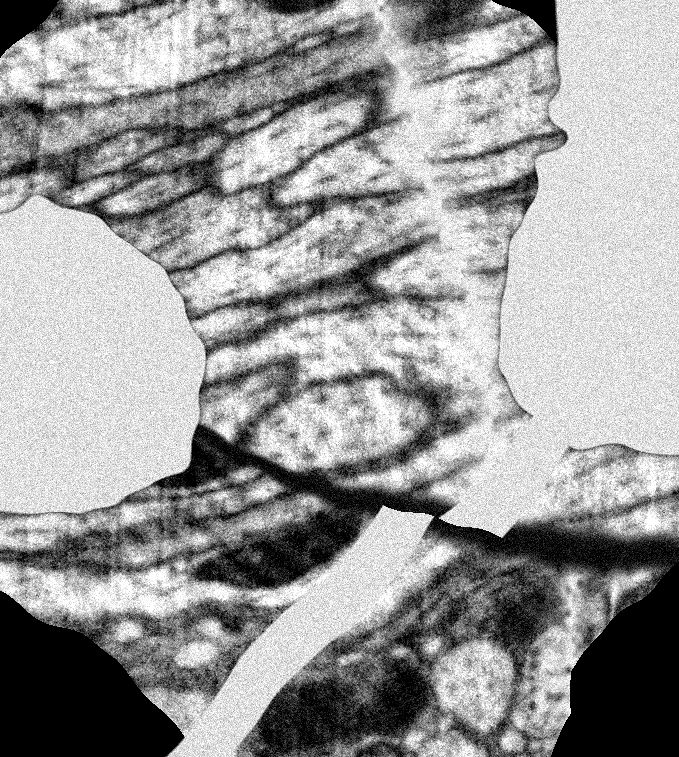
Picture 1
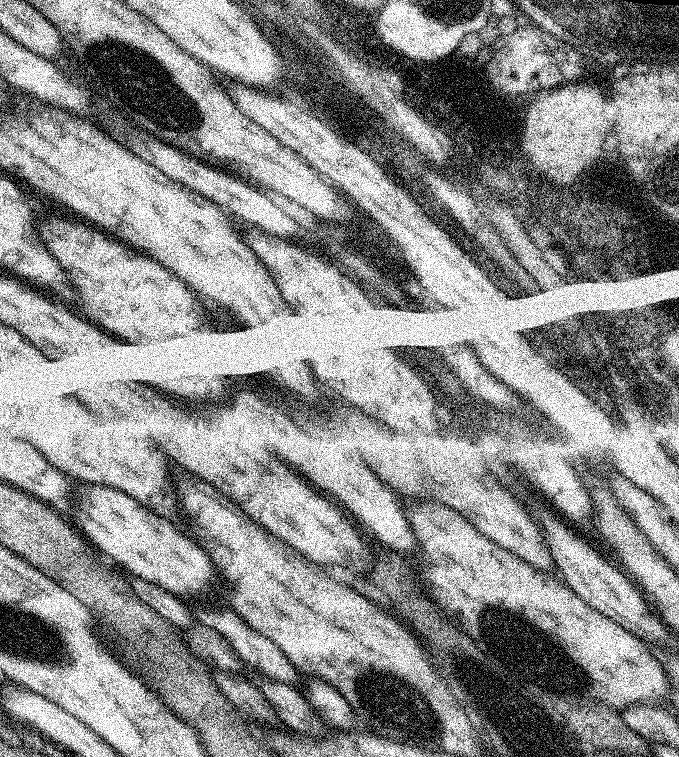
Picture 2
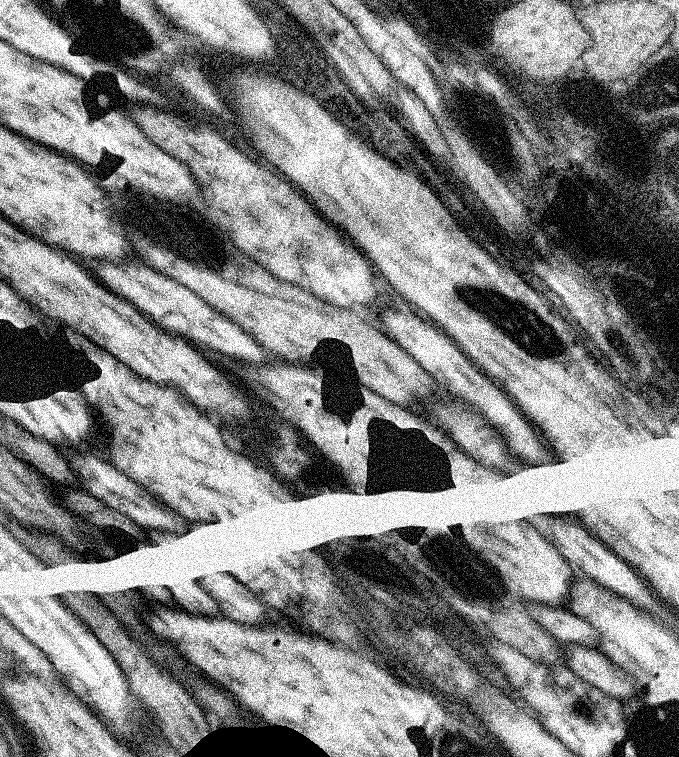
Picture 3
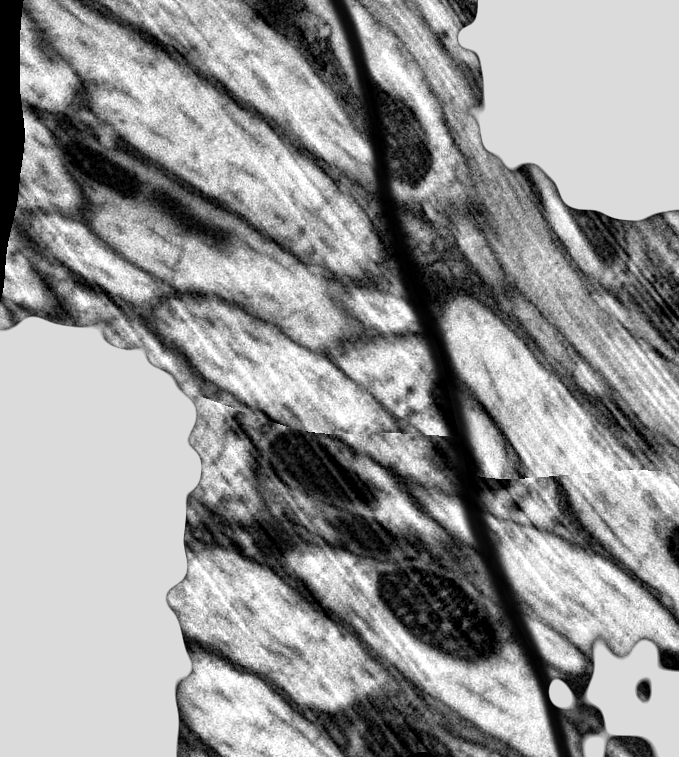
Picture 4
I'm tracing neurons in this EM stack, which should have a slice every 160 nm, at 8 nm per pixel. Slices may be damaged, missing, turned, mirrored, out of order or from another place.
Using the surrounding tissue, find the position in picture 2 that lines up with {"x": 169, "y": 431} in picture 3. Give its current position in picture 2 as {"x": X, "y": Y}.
{"x": 225, "y": 534}

